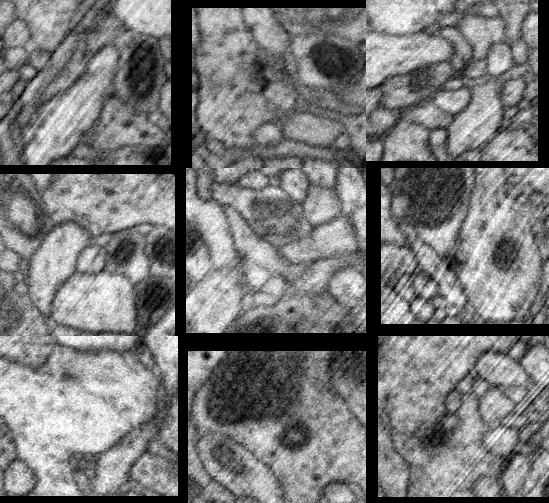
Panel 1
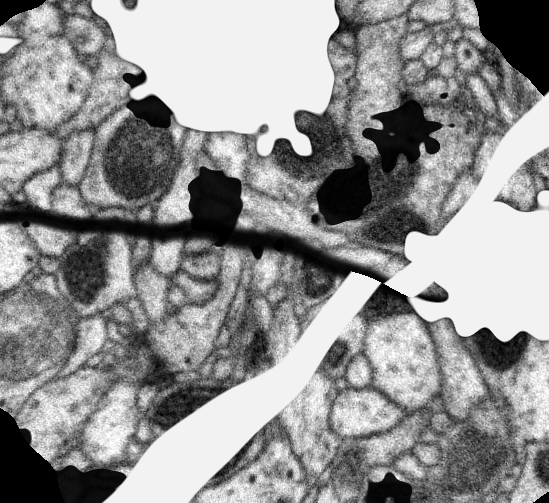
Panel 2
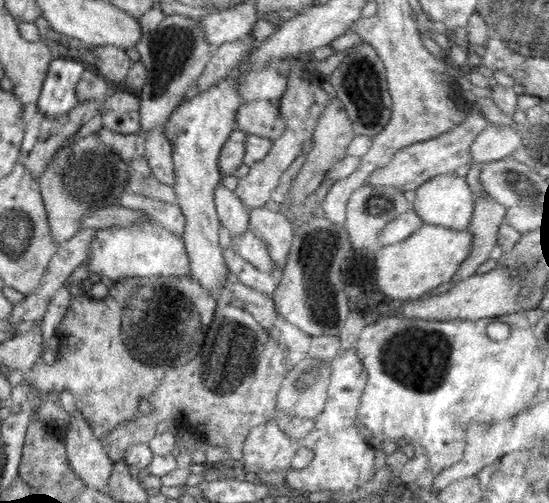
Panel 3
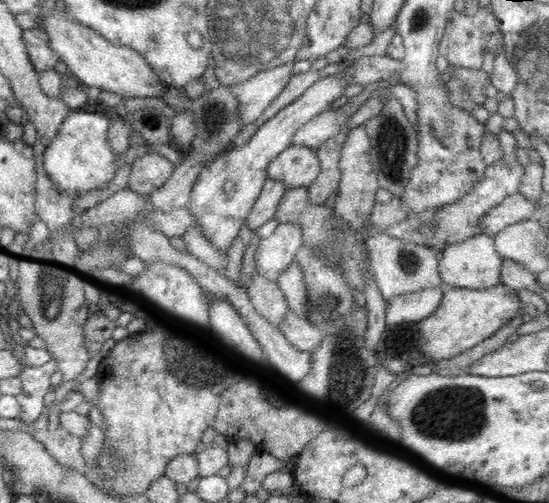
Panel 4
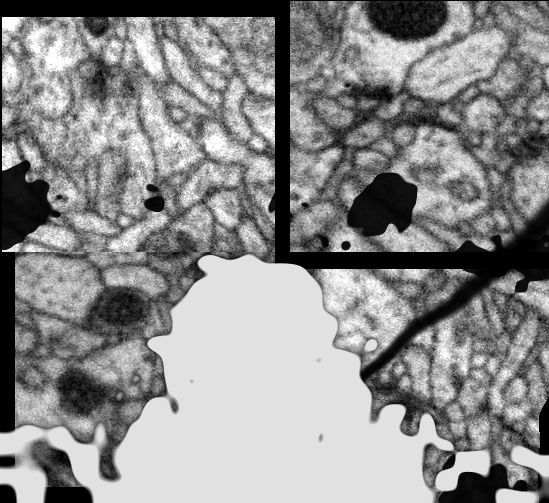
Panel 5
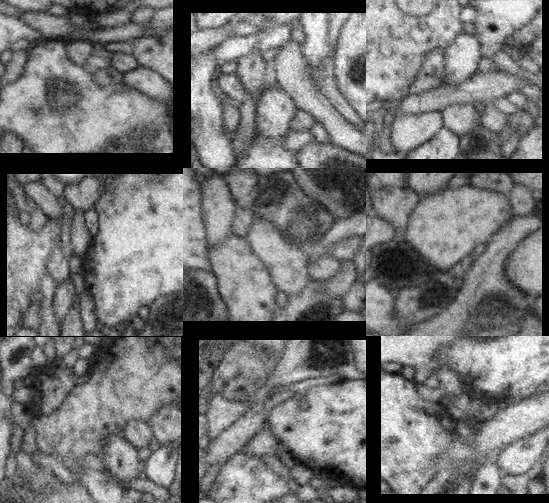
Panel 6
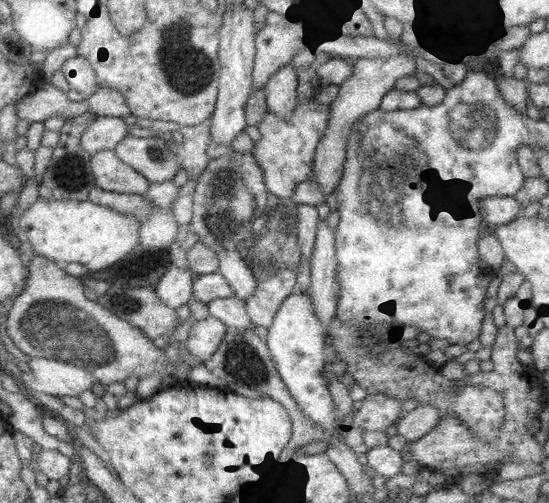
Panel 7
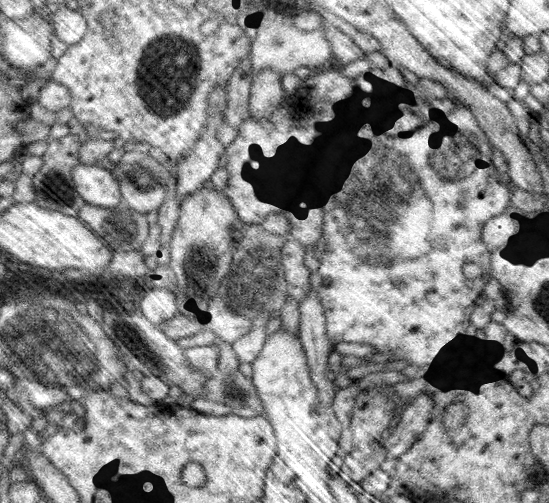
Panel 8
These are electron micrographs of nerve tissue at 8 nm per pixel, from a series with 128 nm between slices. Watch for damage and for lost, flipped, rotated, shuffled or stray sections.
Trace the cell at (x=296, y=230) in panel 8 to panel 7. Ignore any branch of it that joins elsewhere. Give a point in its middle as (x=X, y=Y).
(x=371, y=78)

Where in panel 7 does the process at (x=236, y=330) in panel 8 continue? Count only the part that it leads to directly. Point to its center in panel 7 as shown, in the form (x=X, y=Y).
(x=244, y=282)

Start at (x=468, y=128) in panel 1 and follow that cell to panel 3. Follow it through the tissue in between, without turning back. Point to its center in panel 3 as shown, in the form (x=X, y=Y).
(x=26, y=64)

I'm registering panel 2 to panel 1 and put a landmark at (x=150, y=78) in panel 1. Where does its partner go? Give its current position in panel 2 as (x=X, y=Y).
(x=180, y=405)

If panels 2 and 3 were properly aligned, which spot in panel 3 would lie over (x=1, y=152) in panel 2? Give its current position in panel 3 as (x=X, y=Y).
(x=17, y=62)

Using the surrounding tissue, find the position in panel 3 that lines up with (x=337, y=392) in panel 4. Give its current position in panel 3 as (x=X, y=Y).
(x=308, y=318)

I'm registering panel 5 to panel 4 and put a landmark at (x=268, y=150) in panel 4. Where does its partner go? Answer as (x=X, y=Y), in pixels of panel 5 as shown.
(x=235, y=168)

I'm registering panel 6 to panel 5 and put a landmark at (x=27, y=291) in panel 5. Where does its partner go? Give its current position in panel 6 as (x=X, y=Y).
(x=470, y=236)

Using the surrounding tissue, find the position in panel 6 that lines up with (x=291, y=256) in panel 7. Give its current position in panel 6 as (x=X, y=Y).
(x=257, y=227)

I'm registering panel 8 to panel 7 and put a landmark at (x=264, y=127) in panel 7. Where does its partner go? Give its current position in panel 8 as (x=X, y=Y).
(x=241, y=153)

